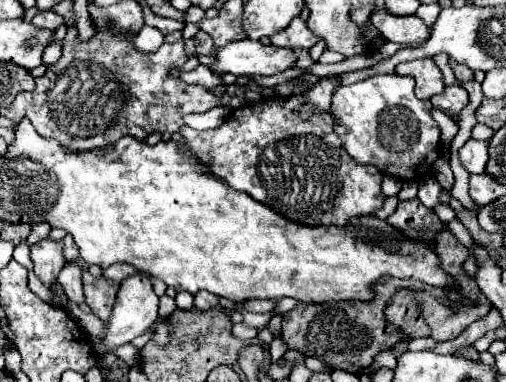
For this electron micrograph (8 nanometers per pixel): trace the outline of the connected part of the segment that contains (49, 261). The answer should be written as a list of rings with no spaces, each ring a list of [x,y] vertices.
[[[50,238],[32,246],[34,274],[52,292],[52,304],[56,304],[60,308],[62,308],[62,298],[58,294],[54,294],[54,286],[56,286],[60,270],[66,264],[66,260],[62,256],[62,248],[64,248],[62,242],[56,242],[56,240],[50,240]]]

